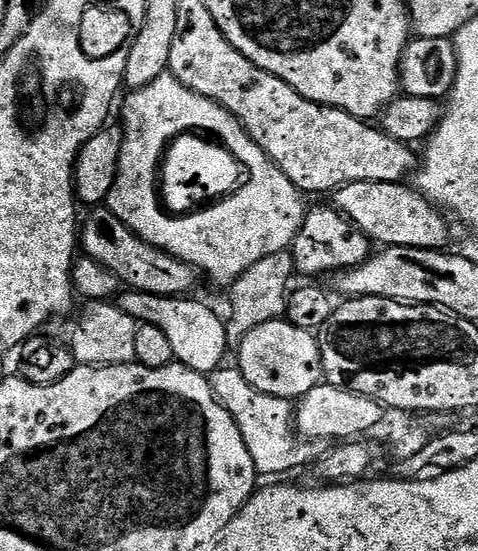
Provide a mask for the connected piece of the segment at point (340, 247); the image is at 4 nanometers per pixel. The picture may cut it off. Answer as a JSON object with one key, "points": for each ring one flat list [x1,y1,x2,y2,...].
{"points":[[326,203,318,209,310,208,305,214,305,222,291,246,293,267,302,278,317,279,320,273,336,275,342,269,362,265,371,255,371,242,363,231,353,226,332,204]]}

